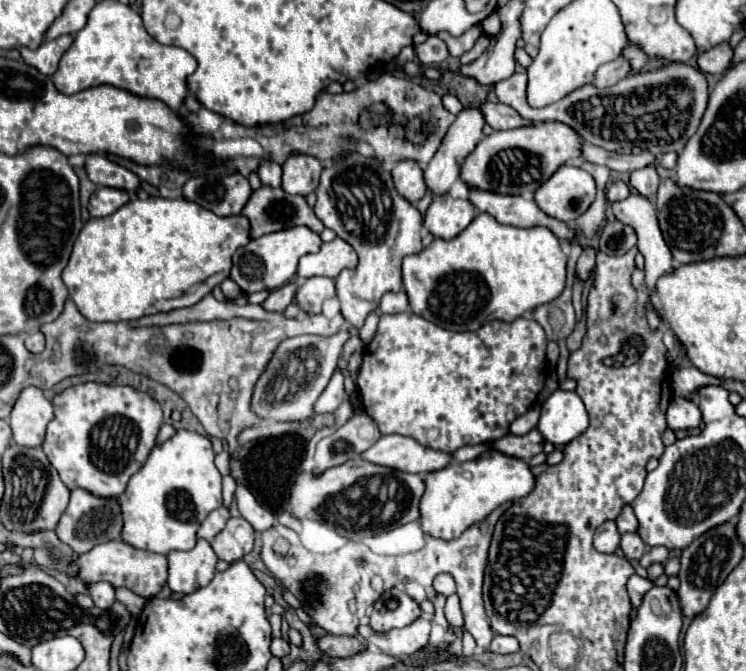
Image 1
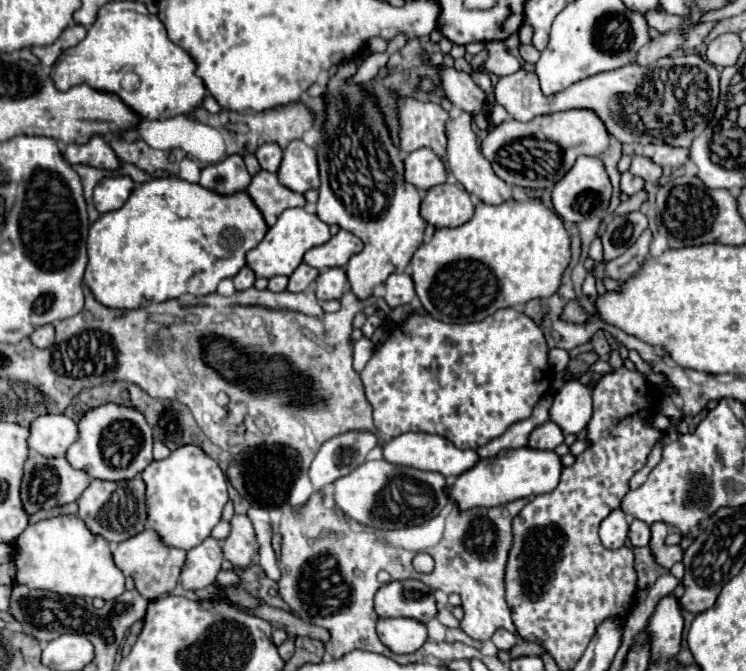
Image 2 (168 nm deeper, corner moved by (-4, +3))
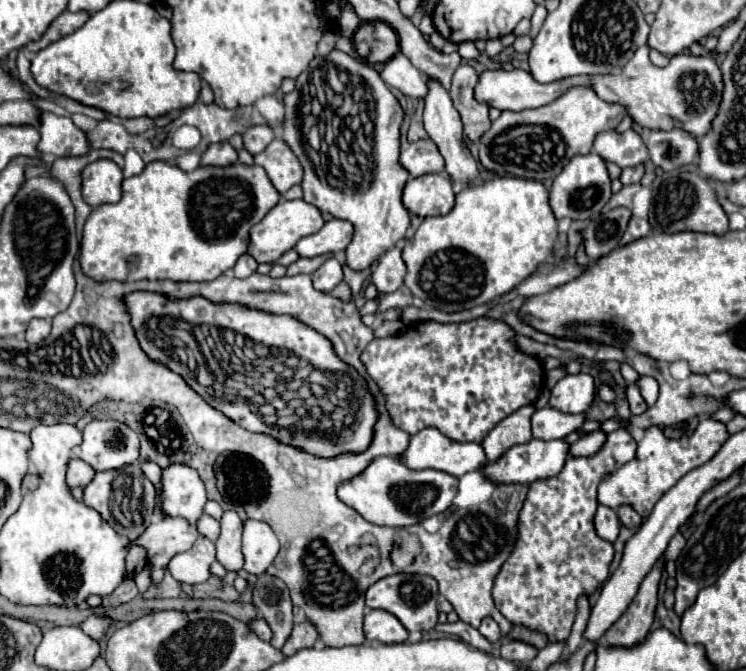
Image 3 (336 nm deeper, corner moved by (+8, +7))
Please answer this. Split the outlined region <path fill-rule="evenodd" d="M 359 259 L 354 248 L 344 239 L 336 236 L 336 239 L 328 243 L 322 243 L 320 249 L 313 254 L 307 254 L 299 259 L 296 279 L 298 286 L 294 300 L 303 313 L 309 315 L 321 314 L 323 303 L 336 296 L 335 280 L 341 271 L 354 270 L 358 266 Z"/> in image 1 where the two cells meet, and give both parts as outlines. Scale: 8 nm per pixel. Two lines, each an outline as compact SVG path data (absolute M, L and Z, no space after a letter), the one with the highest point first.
M336 236L333 241L322 243L316 253L299 259L296 279L301 281L309 277L324 276L336 280L341 271L354 270L358 263L354 248Z
M317 276L298 281L294 300L303 313L321 314L323 303L336 296L335 279Z

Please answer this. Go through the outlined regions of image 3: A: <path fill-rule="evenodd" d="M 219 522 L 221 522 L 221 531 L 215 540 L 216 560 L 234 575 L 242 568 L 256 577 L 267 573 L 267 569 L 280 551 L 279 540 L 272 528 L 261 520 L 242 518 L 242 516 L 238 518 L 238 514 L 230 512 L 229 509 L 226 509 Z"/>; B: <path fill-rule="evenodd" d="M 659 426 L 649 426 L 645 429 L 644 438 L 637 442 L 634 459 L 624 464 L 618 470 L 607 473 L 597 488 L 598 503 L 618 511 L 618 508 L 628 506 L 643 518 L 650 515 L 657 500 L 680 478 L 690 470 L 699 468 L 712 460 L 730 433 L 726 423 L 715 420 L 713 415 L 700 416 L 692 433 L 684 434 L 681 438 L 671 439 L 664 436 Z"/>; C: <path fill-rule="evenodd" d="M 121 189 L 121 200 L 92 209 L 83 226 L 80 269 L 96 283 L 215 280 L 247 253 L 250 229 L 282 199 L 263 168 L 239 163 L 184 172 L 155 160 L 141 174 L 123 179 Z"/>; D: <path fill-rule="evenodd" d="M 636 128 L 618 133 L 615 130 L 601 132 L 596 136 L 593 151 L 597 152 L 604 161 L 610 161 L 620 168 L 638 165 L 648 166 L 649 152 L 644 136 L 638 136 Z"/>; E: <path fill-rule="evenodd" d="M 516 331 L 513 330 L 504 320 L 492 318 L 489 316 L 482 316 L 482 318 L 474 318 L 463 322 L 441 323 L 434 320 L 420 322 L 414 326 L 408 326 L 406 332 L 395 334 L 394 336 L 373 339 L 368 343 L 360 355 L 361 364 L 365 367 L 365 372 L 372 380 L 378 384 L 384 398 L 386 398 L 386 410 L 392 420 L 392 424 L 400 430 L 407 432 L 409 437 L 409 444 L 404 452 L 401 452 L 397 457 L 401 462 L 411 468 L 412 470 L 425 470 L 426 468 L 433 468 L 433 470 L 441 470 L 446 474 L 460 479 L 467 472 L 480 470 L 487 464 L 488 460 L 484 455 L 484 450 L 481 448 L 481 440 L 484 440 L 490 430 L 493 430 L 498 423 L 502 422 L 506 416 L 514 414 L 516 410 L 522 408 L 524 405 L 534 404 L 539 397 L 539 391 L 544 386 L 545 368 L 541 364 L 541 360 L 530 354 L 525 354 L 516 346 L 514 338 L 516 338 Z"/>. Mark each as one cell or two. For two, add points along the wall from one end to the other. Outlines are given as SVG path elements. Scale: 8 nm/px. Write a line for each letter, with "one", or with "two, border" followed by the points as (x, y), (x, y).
A: two, border (244, 518), (242, 521), (240, 546), (243, 567)
B: one
C: one
D: one
E: two, border (410, 436), (424, 427), (436, 427), (455, 441), (475, 441), (480, 443)

